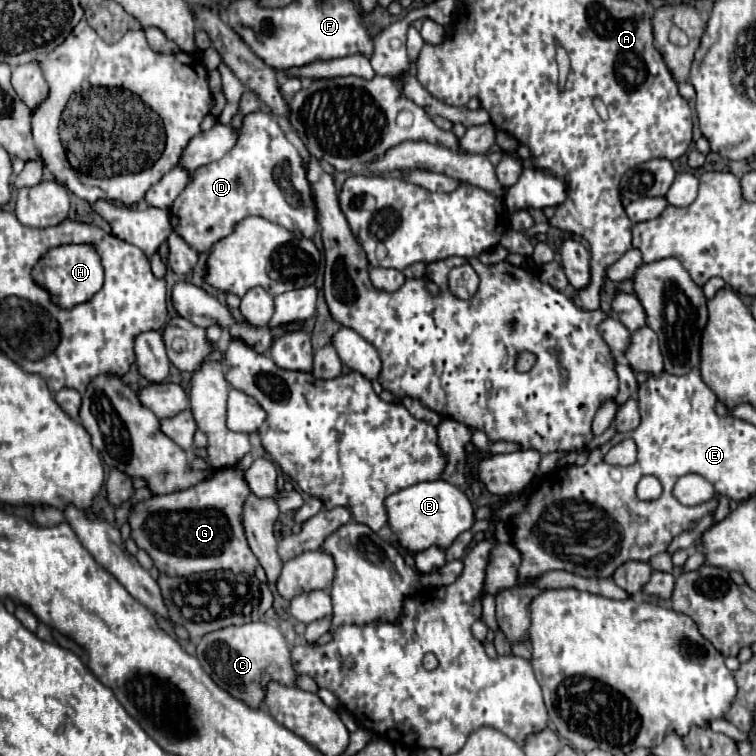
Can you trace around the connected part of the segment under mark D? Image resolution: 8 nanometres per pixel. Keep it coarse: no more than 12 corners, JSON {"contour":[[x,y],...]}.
{"contour":[[266,113],[194,171],[172,229],[210,251],[238,219],[312,239],[308,161]]}

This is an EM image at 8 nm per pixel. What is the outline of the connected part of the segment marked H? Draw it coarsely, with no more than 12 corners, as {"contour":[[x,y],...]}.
{"contour":[[92,245],[50,247],[34,283],[72,309],[104,285]]}

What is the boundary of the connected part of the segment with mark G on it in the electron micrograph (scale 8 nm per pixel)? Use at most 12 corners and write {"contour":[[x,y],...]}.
{"contour":[[218,469],[138,501],[130,537],[168,577],[254,575],[250,487]]}

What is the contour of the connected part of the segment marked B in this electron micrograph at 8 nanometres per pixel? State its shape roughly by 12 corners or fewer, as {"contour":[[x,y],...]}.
{"contour":[[444,479],[386,499],[390,529],[412,553],[446,551],[472,529],[464,491]]}

